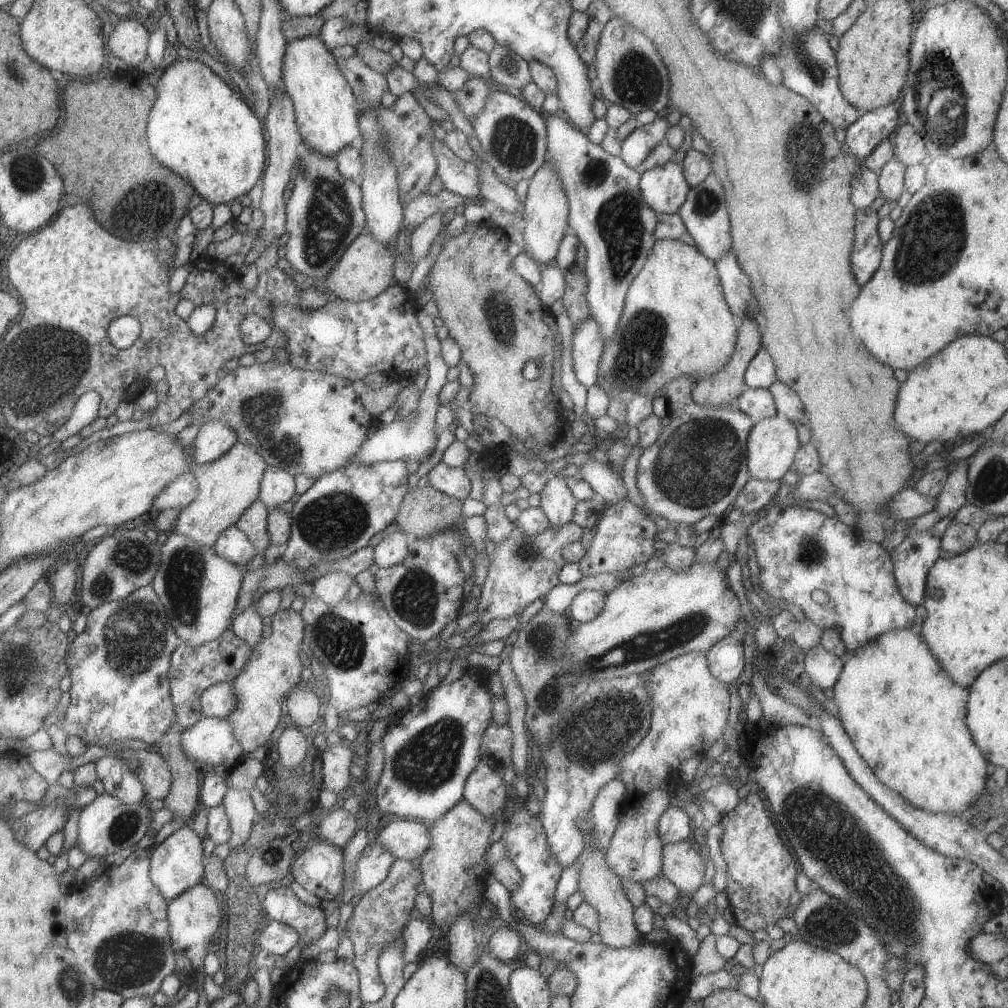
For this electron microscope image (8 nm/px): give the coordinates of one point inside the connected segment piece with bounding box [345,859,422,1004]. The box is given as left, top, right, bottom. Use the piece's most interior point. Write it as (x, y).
(380, 914)

